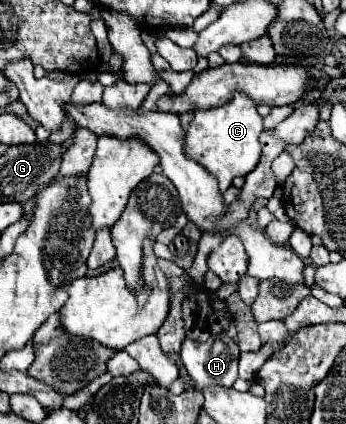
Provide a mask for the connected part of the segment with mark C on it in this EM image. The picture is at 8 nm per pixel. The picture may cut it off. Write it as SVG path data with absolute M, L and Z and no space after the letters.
M236 91L226 105L196 109L190 129L186 131L188 157L196 157L196 161L200 161L206 169L212 169L220 181L220 189L226 191L236 175L248 175L252 169L256 169L262 153L262 145L258 141L262 131L264 117L258 113L258 103L246 93Z

